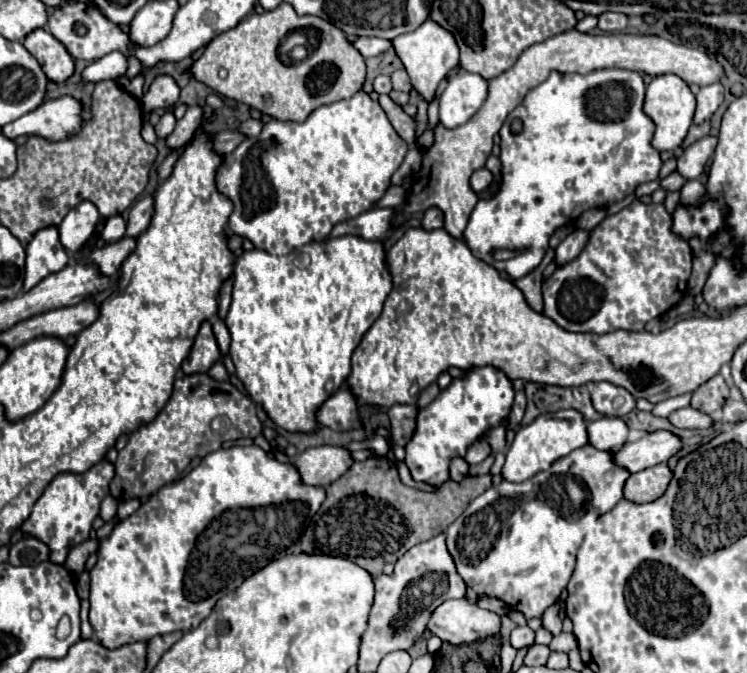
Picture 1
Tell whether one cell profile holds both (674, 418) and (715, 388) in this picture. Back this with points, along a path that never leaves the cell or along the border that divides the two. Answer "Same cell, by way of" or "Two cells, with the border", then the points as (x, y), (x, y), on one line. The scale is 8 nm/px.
Two cells, with the border (691, 405), (691, 408), (696, 408), (697, 410), (699, 410), (699, 412), (704, 412), (705, 414), (712, 415), (714, 417)

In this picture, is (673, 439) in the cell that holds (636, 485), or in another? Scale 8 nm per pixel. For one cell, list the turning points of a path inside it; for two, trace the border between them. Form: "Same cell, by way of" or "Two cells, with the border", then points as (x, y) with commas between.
Two cells, with the border (632, 473), (641, 472), (641, 470), (646, 470), (647, 468), (655, 467), (657, 466), (657, 464), (667, 463)

